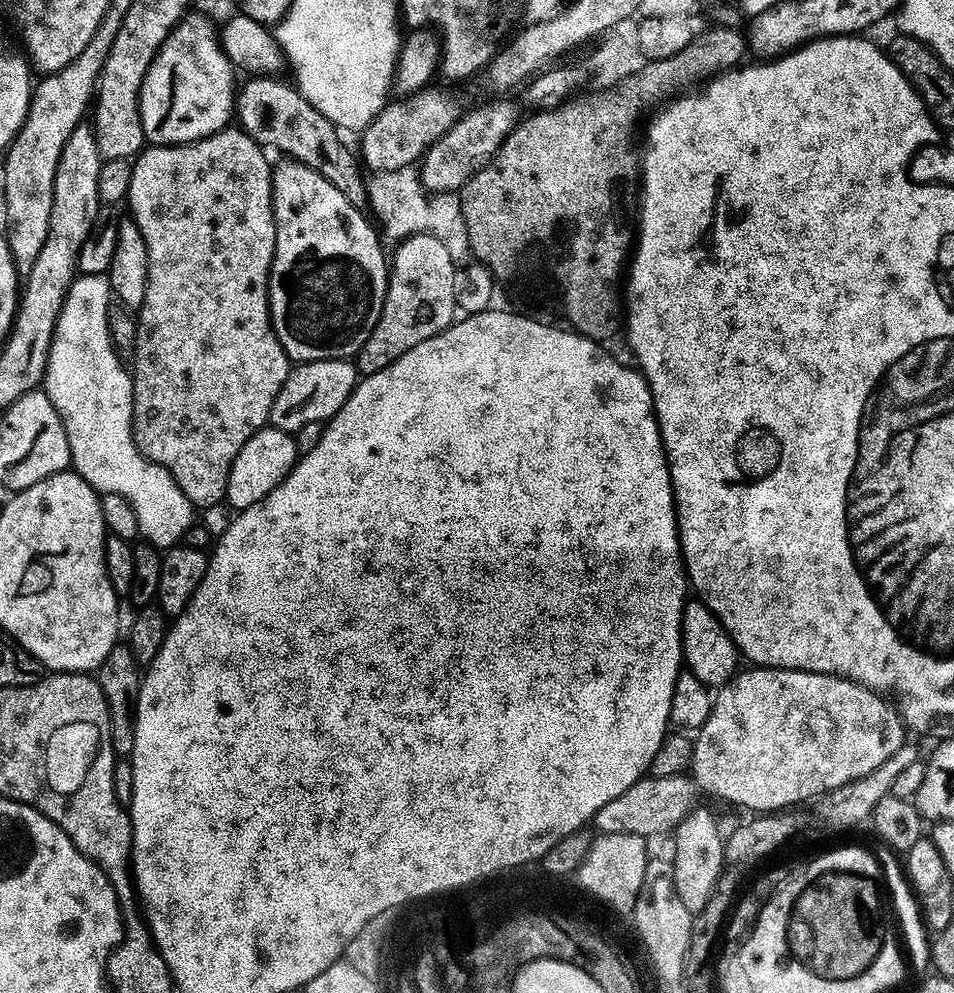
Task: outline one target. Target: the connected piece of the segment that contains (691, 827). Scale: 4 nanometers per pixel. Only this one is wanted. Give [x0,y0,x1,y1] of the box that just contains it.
[674,806,726,914]

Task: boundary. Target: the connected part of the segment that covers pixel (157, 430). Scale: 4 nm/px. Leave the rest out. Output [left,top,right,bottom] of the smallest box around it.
[126,126,294,510]

